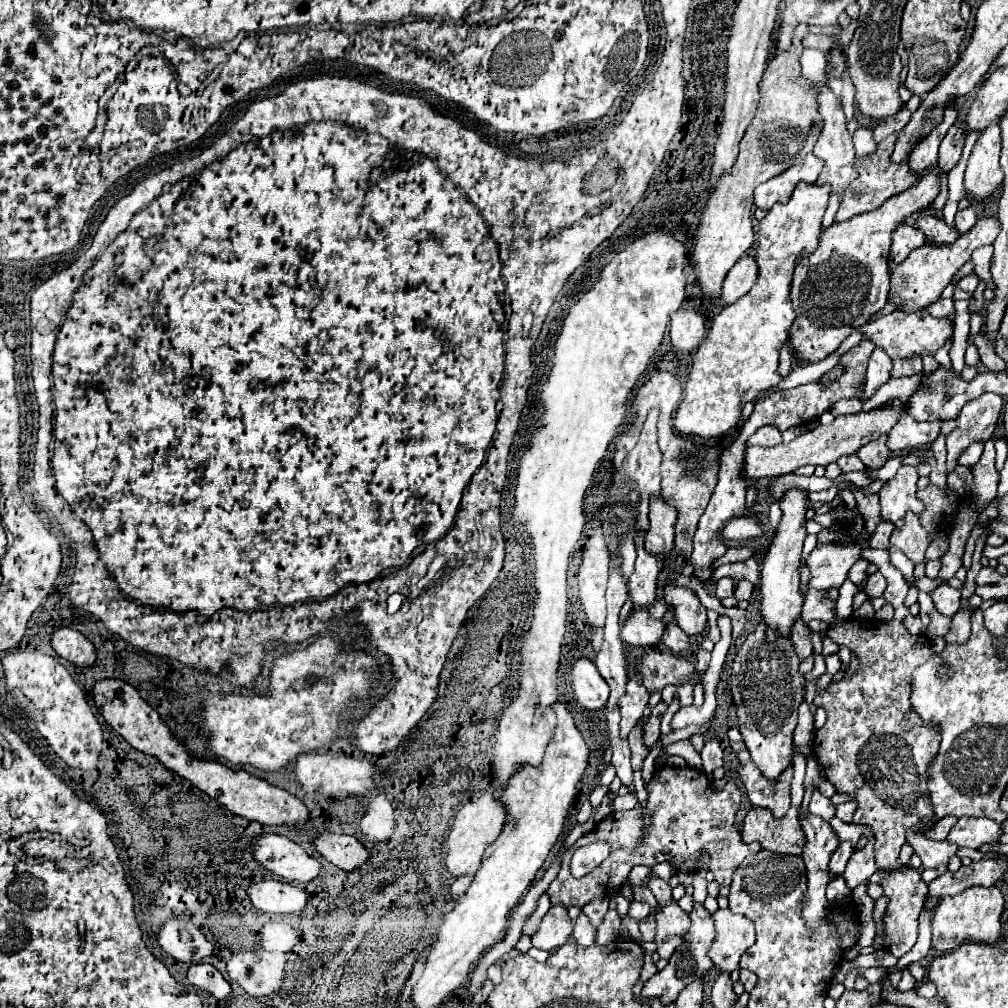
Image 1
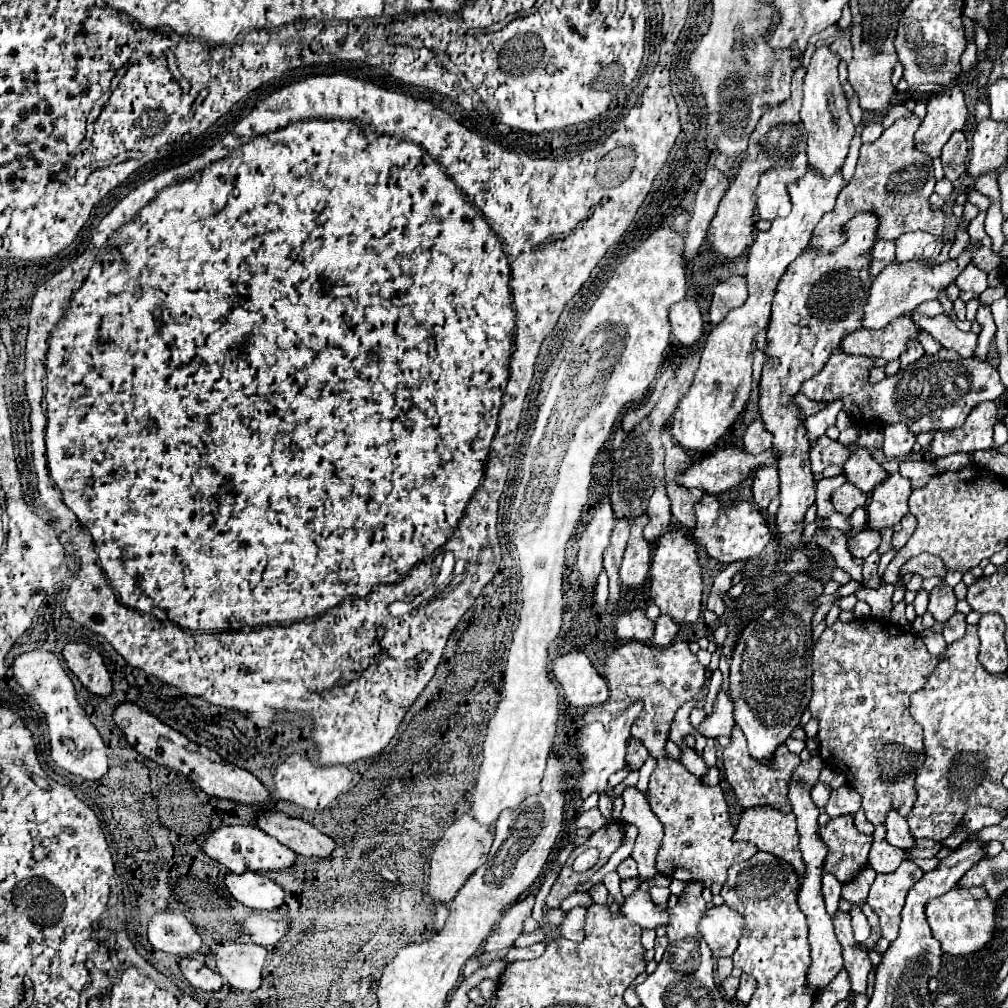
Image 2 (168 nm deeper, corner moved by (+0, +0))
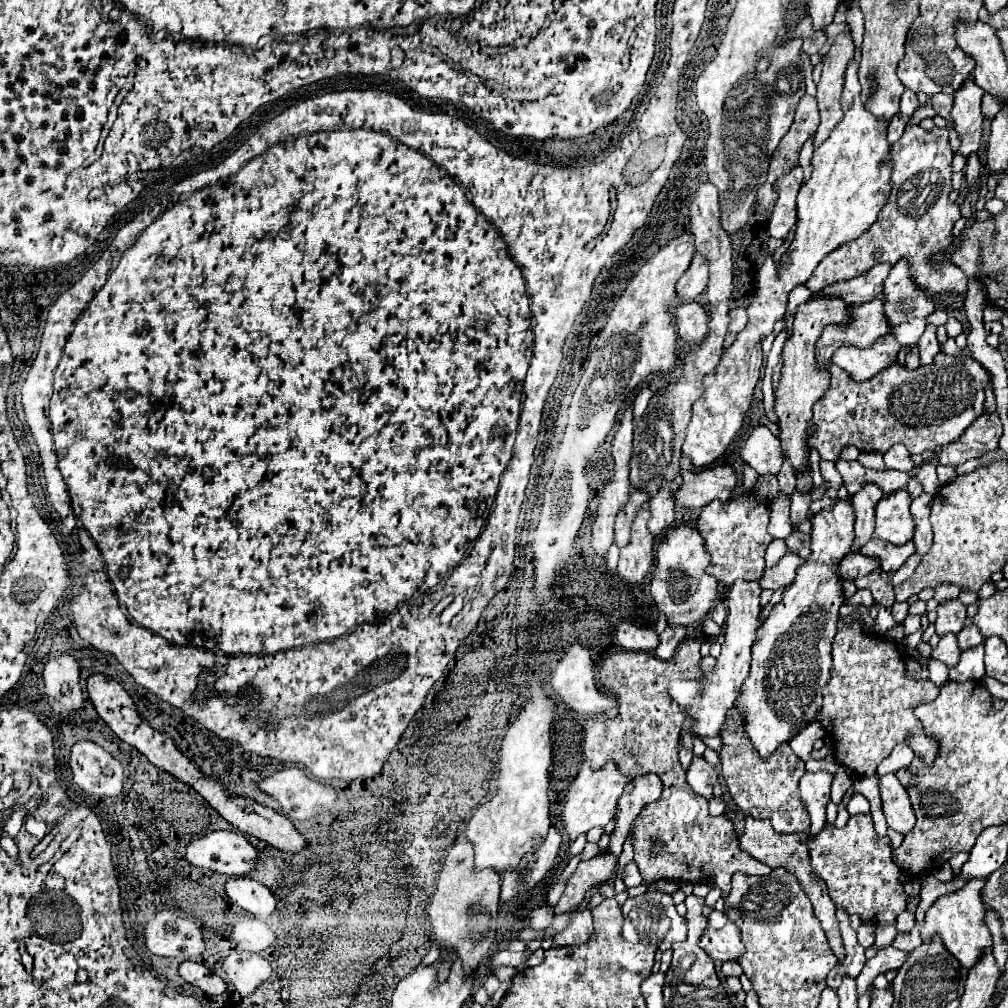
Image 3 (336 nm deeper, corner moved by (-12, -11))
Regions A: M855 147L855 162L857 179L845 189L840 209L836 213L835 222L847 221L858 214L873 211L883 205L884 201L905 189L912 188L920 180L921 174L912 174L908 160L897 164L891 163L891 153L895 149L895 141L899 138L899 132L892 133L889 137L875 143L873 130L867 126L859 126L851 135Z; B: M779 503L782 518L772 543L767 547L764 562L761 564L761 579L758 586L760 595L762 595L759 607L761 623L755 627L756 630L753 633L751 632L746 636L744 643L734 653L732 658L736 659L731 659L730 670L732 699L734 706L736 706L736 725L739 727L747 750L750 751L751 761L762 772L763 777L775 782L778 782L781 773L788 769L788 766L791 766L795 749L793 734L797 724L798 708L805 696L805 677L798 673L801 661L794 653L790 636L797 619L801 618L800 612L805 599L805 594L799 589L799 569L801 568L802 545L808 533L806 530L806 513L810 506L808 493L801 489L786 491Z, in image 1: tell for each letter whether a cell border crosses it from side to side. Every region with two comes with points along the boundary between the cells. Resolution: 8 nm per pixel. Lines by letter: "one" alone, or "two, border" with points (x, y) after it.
A: two, border (877, 143), (871, 153), (856, 159)
B: two, border (760, 623), (765, 624), (778, 633), (789, 636)

